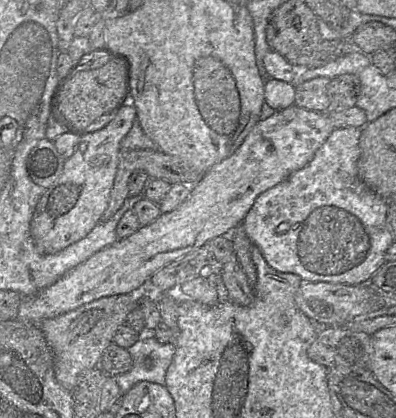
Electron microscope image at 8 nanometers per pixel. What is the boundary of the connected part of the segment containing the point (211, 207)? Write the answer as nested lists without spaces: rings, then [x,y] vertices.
[[[296,105],[258,121],[231,156],[213,165],[199,182],[190,186],[190,195],[181,205],[171,212],[161,213],[155,221],[141,226],[133,235],[96,252],[37,295],[22,297],[16,319],[39,325],[44,319],[72,311],[99,298],[141,291],[152,275],[164,266],[206,245],[217,236],[229,235],[241,224],[256,198],[305,167],[334,129],[327,112],[315,112]]]

